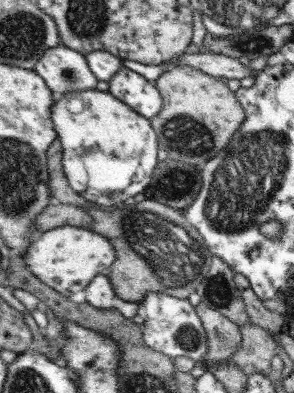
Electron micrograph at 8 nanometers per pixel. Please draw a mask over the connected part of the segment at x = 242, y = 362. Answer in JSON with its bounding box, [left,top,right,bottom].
[232,323,276,375]

